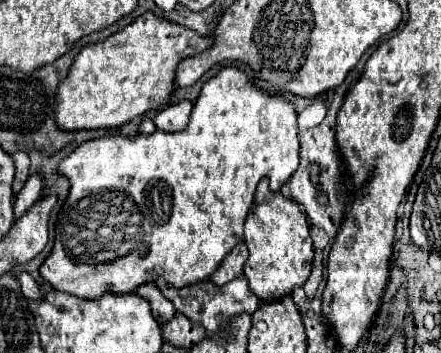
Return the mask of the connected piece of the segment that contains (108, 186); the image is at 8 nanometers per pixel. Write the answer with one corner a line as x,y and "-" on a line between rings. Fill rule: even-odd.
227,66
223,68
217,76
207,80
201,88
201,94
197,102
193,104
193,114
189,116
189,122
183,130
179,132
163,132
155,130
153,134
137,134
135,138
125,138
125,136
103,136
89,140
81,146
77,146
67,158
61,160
57,166
57,172
69,180
69,196
65,204
59,210
57,222
55,222
55,242
51,248
49,258
41,264
39,272
41,276
59,292
67,292
71,296
79,298
99,298
105,292
115,292
115,294
127,294
133,292
137,286
145,282
153,282
157,276
163,276
169,284
181,288
185,284
195,284
211,276
211,272
221,264
221,260
231,252
233,246
243,242
243,224
247,218
247,210
251,208
253,194
257,188
257,182
265,176
271,180
271,190
281,190
281,186
295,174
299,166
299,130
297,130
297,112
289,100
285,100
281,94
271,96
257,84
253,84
253,76
249,76
245,70
239,70
237,66

